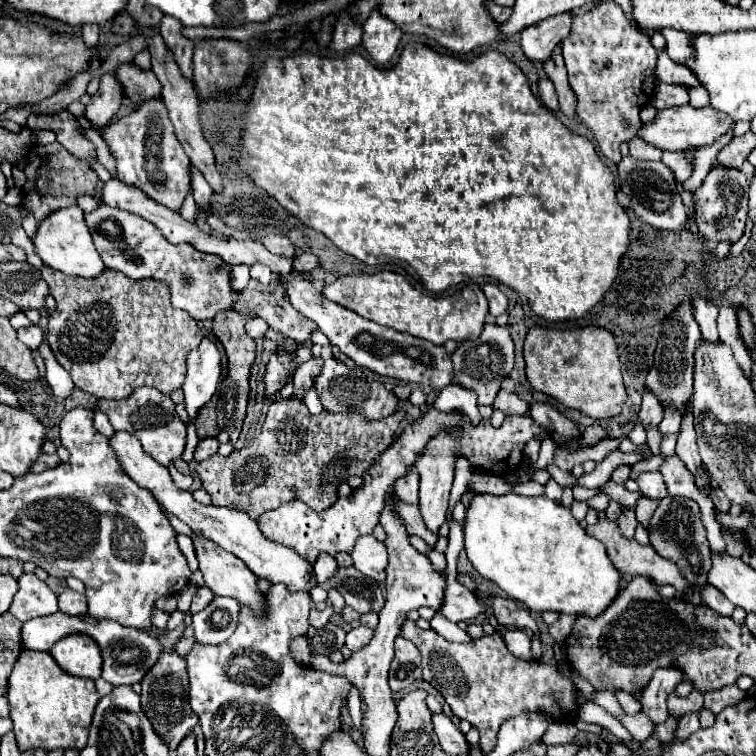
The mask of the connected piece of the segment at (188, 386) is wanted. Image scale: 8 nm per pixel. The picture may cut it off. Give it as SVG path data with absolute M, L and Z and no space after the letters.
M205 337L201 345L187 355L187 375L181 387L185 393L185 409L189 413L187 445L183 453L183 459L187 463L193 461L193 451L199 443L195 431L197 413L215 395L219 379L221 379L221 351L209 337Z

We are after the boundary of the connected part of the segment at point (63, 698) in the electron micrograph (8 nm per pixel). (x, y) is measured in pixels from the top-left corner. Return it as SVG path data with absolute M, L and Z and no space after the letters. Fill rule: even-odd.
M25 649L11 675L7 699L11 705L11 721L21 751L41 747L53 749L83 749L89 735L91 717L101 695L95 689L95 681L73 677L63 671L49 651Z

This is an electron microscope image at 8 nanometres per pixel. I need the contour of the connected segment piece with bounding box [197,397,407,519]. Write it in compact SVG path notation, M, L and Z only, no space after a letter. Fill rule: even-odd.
M277 399L271 403L263 431L247 447L229 457L215 455L197 465L203 487L217 507L245 511L251 519L279 505L299 499L313 511L329 509L339 499L339 485L349 477L365 473L395 441L405 411L395 411L381 421L369 421L359 413L323 411L311 415L299 399Z

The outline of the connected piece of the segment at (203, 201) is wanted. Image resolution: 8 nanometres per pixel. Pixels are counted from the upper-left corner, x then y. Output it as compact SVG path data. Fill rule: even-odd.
M191 167L191 175L193 175L193 197L195 197L197 205L205 211L205 209L209 209L209 199L213 195L213 189L211 189L211 185L205 183L203 175L195 173L195 167Z

